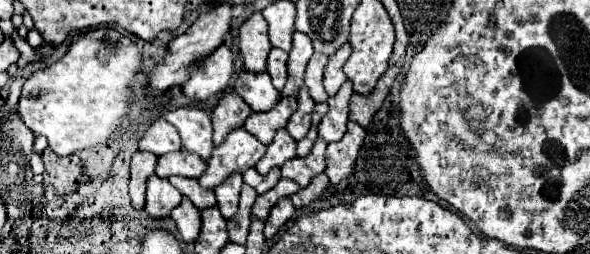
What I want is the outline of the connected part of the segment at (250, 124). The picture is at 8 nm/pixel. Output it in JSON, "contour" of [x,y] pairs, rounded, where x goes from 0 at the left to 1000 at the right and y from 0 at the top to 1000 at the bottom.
{"contour":[[[476,378],[473,402],[456,441],[429,441],[415,472],[415,512],[436,535],[446,567],[456,567],[473,504],[483,504],[490,457],[503,433],[503,386]]]}

